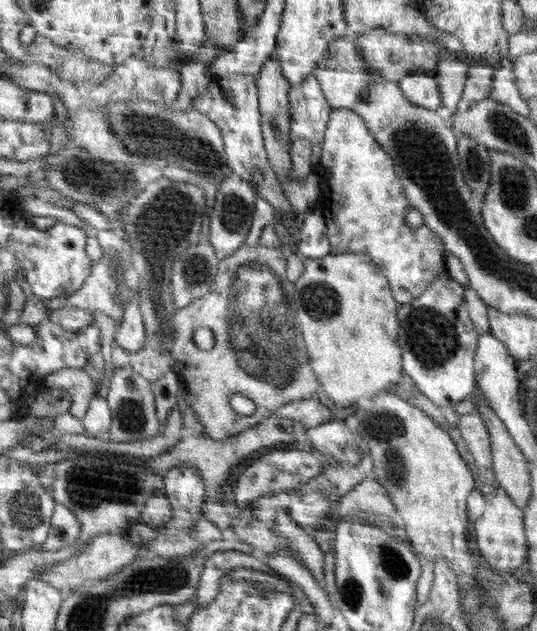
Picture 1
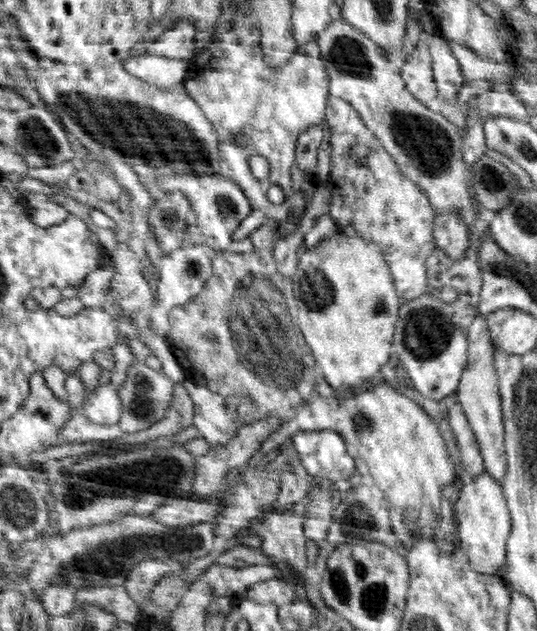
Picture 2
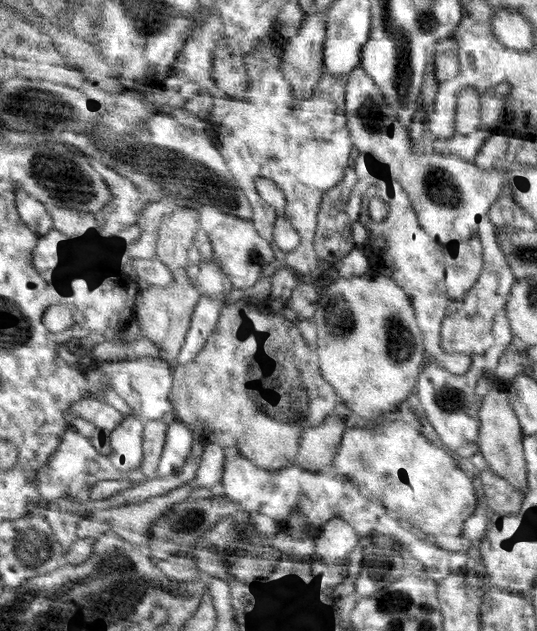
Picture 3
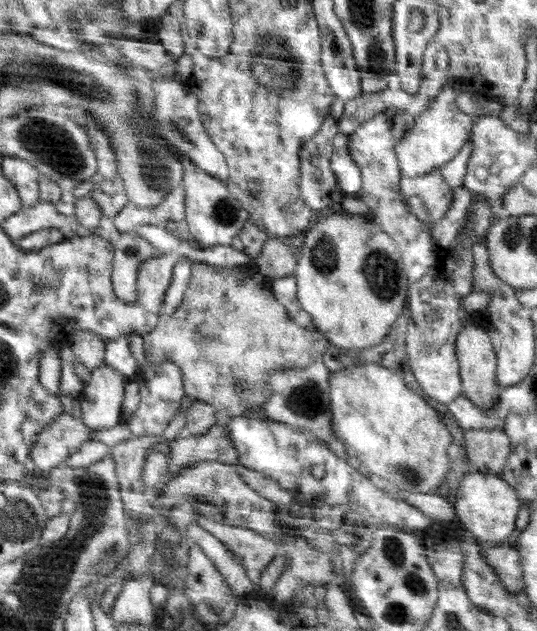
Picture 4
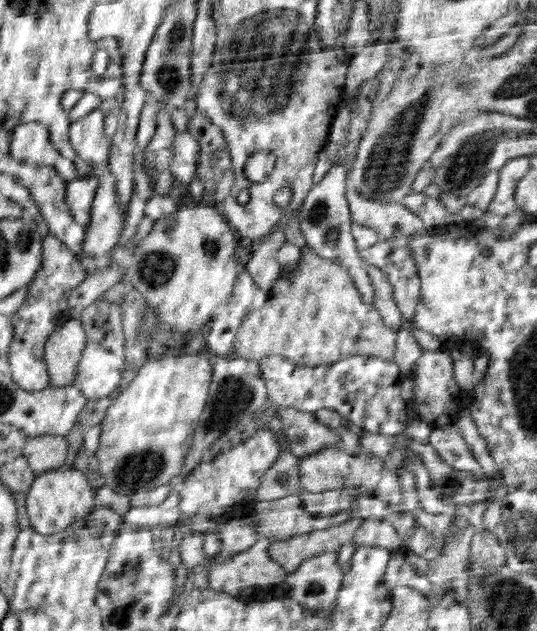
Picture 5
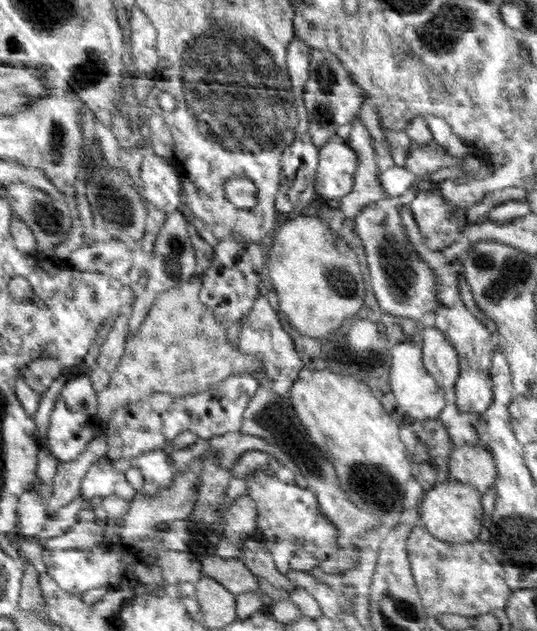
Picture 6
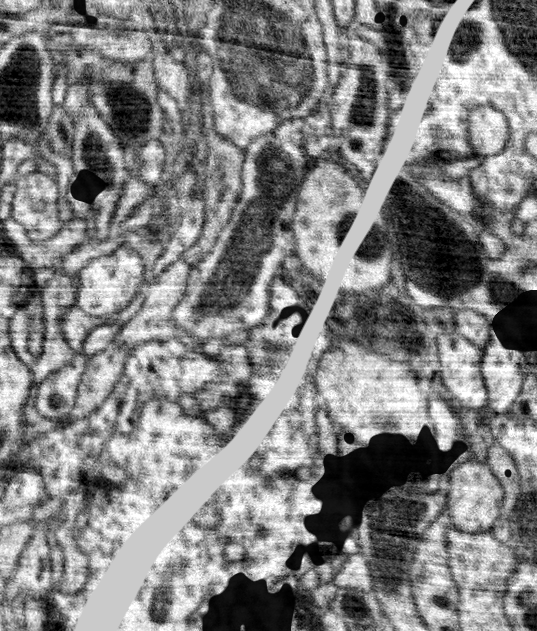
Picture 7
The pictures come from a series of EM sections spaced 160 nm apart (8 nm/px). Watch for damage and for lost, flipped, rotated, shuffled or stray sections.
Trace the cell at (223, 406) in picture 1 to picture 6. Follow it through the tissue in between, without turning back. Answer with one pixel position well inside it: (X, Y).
(182, 351)

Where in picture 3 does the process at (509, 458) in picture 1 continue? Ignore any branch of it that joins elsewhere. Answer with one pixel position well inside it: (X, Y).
(501, 438)

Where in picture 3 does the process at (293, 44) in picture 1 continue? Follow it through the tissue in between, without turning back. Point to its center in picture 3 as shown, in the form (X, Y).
(348, 18)

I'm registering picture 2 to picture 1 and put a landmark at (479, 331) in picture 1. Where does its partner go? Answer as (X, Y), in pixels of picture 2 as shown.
(476, 318)

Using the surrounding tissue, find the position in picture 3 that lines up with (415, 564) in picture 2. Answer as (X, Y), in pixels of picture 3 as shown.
(444, 599)

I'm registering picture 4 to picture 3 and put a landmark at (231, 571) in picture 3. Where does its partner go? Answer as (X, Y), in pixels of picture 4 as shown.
(217, 521)

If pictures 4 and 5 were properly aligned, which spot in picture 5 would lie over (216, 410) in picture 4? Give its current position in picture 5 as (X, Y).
(320, 410)

